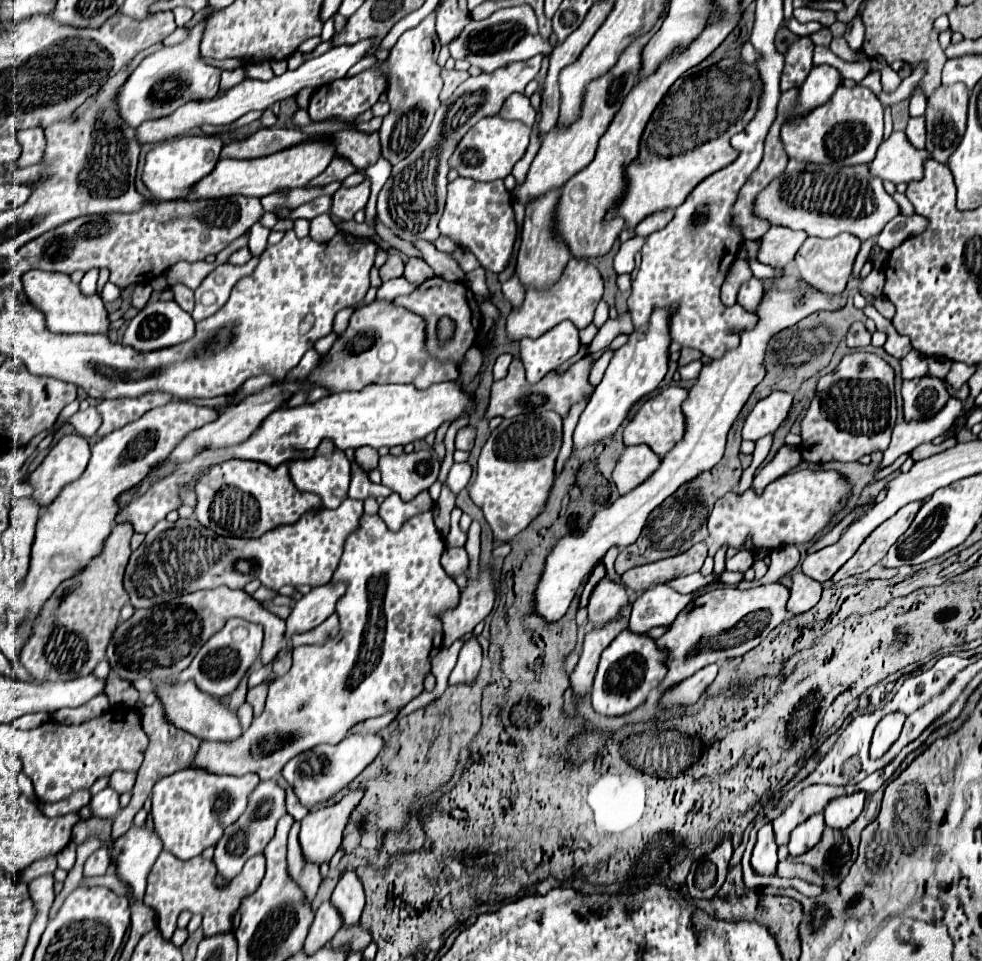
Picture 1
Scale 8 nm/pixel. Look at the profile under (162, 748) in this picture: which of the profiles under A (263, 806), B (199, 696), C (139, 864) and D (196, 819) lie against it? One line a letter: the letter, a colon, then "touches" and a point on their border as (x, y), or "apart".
A: apart
B: touches (175, 725)
C: touches (122, 833)
D: touches (166, 776)

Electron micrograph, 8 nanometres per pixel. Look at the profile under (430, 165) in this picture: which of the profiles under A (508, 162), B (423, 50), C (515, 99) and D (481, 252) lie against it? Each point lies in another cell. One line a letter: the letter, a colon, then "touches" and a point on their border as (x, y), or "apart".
A: touches (464, 134)
B: touches (421, 137)
C: touches (507, 97)
D: touches (443, 208)

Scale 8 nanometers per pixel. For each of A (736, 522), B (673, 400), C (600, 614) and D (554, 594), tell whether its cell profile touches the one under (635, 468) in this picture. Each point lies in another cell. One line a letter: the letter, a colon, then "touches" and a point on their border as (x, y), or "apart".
A: apart
B: touches (649, 446)
C: apart
D: touches (645, 479)

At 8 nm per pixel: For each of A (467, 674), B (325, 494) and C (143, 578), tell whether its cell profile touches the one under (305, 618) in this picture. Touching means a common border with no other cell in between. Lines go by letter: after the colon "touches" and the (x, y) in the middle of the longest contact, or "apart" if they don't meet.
A: apart
B: apart
C: touches (321, 585)

